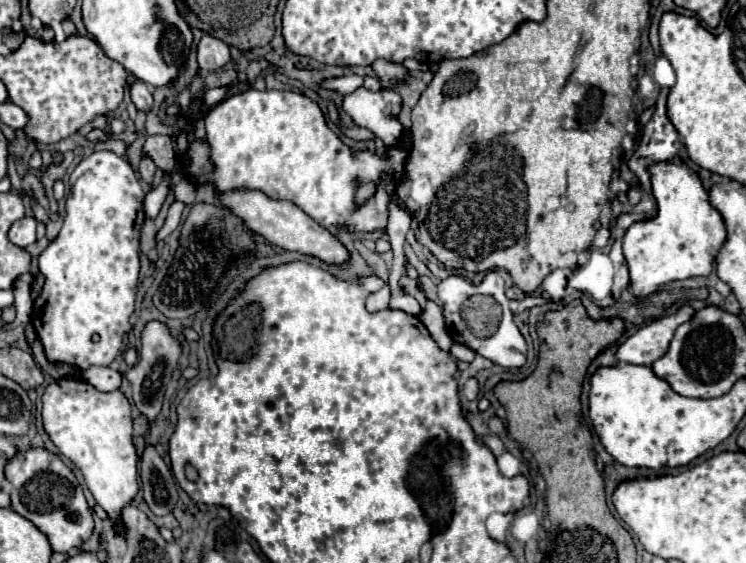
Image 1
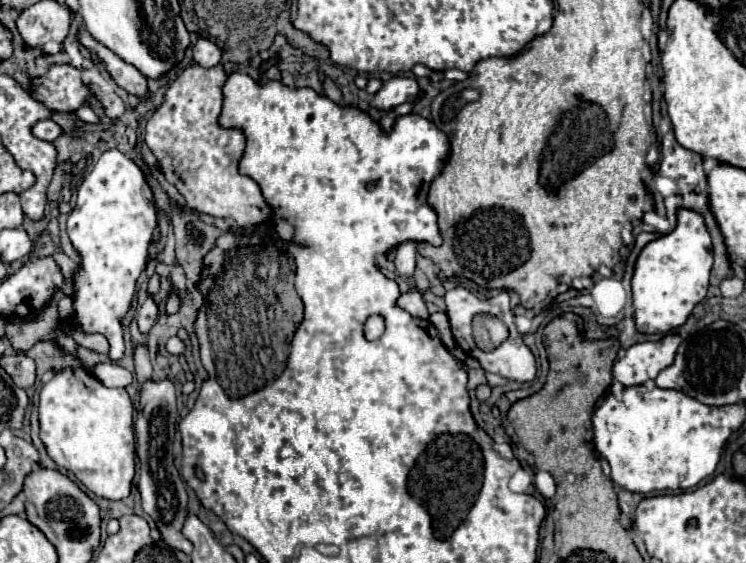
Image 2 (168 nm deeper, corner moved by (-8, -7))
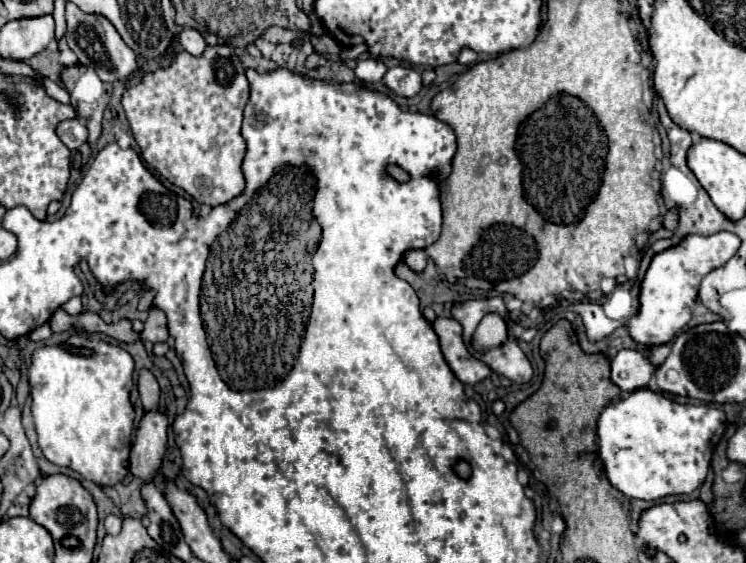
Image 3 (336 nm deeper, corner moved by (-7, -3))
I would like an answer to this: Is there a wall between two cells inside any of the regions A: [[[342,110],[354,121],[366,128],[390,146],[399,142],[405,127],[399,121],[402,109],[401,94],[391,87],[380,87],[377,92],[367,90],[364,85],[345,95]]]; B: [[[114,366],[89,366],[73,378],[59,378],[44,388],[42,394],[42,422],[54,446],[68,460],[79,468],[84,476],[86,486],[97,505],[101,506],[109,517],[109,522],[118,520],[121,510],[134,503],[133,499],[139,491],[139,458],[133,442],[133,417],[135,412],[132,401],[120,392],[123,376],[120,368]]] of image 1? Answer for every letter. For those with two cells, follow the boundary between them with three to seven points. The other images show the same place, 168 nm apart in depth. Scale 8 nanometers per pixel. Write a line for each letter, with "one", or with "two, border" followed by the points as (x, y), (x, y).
A: one
B: two, border (80, 375), (91, 385), (102, 391), (118, 390)

